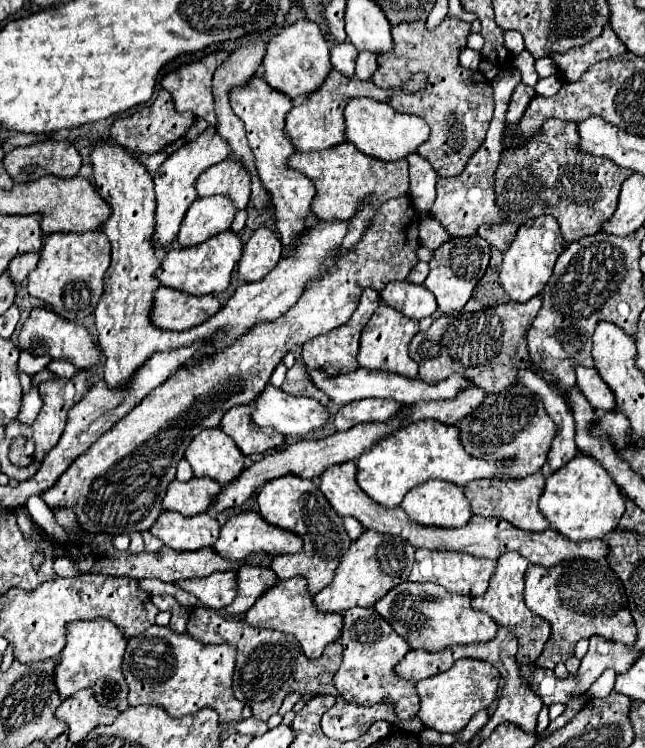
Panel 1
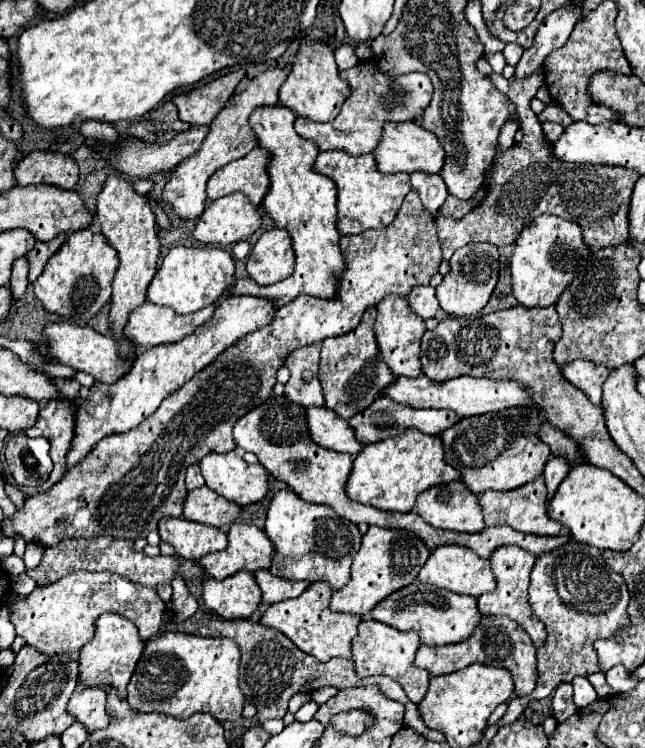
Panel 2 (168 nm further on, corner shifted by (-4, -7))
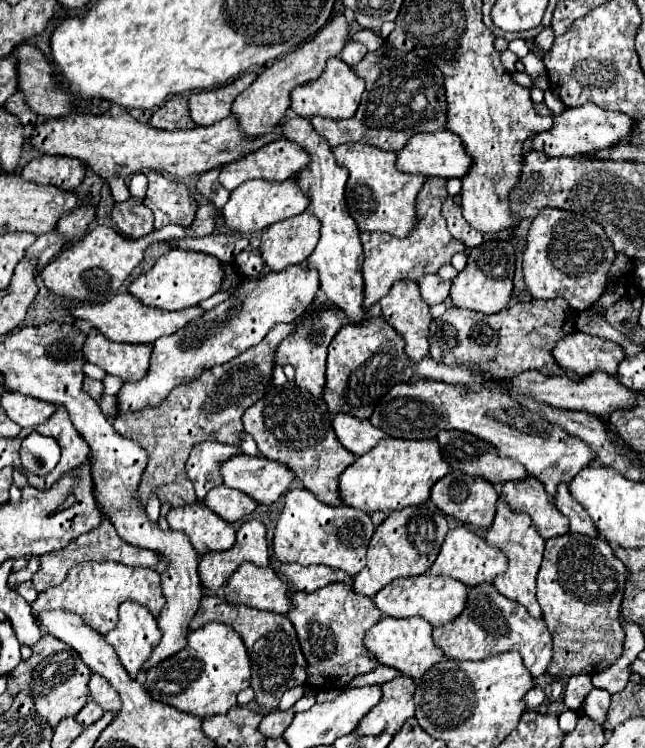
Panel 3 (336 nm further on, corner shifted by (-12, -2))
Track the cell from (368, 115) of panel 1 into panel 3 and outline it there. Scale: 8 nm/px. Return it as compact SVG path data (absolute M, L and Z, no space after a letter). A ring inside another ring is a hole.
M442 129L442 131L436 131L436 133L414 135L408 141L408 145L398 153L398 167L400 167L400 171L422 173L426 177L436 175L436 177L442 177L442 179L452 179L452 177L460 179L472 167L472 157L466 153L460 137L456 137L448 129Z

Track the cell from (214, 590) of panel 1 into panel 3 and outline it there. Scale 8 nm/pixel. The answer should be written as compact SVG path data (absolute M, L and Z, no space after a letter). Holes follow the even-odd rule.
M242 563L224 587L228 603L242 603L272 613L288 613L294 605L288 593L288 583L272 569Z

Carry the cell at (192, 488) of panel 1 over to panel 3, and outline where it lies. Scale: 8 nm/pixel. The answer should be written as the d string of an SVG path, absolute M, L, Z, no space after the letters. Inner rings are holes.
M218 485L216 489L212 489L204 505L208 505L216 515L220 515L228 523L236 523L248 517L258 507L258 503L250 499L246 493L238 489L230 489L226 485Z

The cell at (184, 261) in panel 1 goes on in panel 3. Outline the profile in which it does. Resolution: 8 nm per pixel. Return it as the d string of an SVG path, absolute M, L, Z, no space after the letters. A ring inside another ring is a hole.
M170 249L166 251L146 273L138 275L130 285L128 293L140 299L140 303L162 309L162 311L180 311L184 307L194 307L200 301L208 299L220 289L224 271L216 257L196 251L184 251L184 249Z

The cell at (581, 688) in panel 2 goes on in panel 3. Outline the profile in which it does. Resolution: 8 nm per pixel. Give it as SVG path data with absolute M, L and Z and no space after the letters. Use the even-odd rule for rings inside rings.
M592 689L588 693L588 697L586 697L586 709L584 709L584 713L594 723L598 723L602 727L604 721L606 721L608 707L610 707L610 693L604 691L604 689Z

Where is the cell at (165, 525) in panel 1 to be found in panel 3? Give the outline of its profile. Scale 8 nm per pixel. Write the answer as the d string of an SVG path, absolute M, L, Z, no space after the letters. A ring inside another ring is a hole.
M206 505L172 507L166 515L170 529L190 537L198 555L208 551L226 551L236 541L236 531L230 523L210 511Z

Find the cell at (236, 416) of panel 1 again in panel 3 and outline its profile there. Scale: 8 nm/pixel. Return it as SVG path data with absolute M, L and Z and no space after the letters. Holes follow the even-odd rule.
M286 383L270 389L262 399L248 407L242 421L244 431L254 437L258 451L264 457L288 465L304 487L322 503L336 507L342 505L338 497L338 477L356 457L340 445L332 429L332 415L322 397L310 395L296 383Z

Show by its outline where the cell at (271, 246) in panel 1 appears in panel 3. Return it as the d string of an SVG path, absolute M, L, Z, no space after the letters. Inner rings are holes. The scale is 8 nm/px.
M304 211L296 217L272 223L262 233L260 253L266 259L266 267L282 271L290 265L304 263L314 251L320 235L320 221Z

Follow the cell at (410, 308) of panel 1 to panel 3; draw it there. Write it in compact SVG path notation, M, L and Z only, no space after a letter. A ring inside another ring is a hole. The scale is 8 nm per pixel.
M424 275L420 281L420 293L422 293L422 299L428 303L428 305L436 305L436 303L442 303L446 301L448 293L450 293L450 281L444 281L440 279L440 275Z

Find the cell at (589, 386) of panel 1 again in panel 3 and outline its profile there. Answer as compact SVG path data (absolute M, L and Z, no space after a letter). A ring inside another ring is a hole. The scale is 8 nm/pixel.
M580 331L560 339L550 353L562 369L570 369L580 377L586 377L598 369L614 375L618 363L624 359L624 349L618 343L584 335Z

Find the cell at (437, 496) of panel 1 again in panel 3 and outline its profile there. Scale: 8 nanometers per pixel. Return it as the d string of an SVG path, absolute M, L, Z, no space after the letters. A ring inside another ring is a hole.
M450 471L446 477L442 477L434 487L432 487L432 495L430 499L434 501L434 505L444 511L448 517L466 523L466 525L474 525L474 527L490 527L496 515L496 501L498 501L498 491L496 487L482 479L482 477L470 477L466 473L460 471Z

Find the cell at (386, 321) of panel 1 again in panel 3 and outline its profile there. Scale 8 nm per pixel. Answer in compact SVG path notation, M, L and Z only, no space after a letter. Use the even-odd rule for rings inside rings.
M396 281L386 297L380 299L382 317L404 337L406 355L420 361L428 355L428 325L432 321L430 307L422 301L418 283Z

